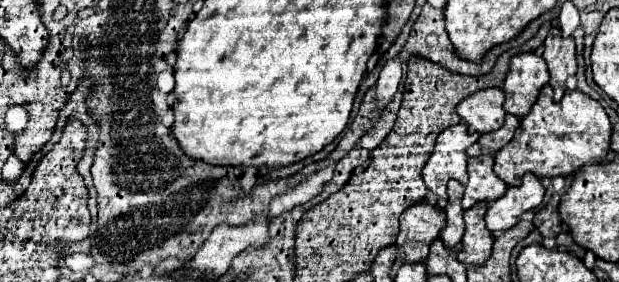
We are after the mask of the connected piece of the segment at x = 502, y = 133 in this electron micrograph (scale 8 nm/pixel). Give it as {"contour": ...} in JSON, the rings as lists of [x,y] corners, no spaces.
{"contour":[[[507,115],[503,127],[481,135],[479,141],[467,149],[467,155],[477,157],[477,155],[485,155],[485,153],[489,153],[489,155],[497,153],[501,147],[505,147],[513,139],[517,127],[519,127],[519,119],[515,115]]]}

